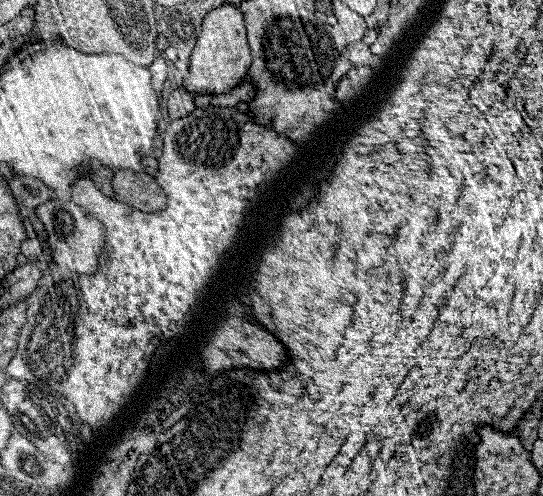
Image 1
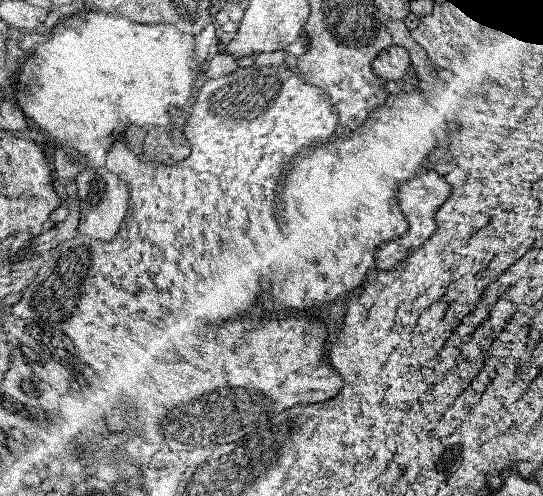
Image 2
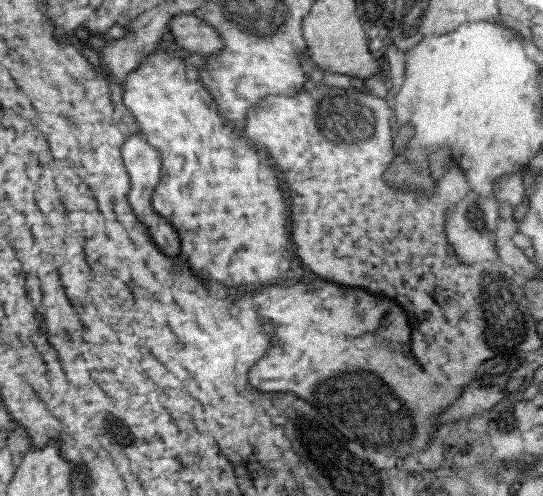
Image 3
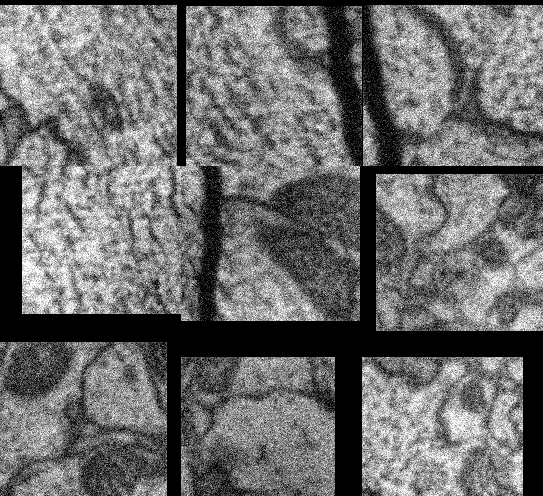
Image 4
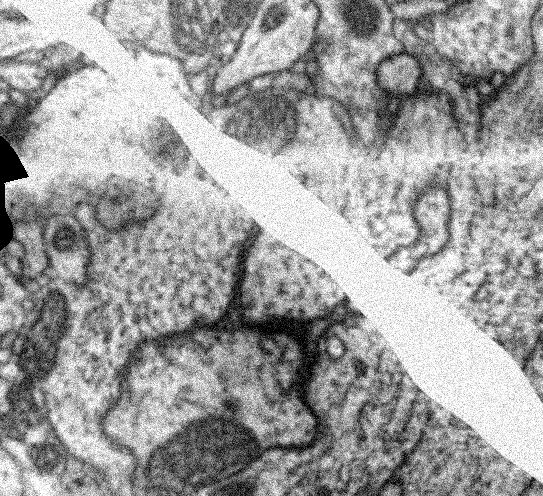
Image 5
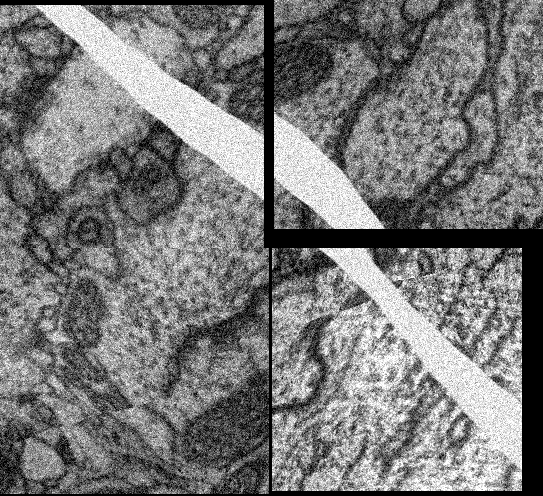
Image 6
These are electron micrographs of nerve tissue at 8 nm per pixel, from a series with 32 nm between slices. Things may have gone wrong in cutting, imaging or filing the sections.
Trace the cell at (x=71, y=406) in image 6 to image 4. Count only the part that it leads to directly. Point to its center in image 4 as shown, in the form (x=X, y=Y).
(x=537, y=272)

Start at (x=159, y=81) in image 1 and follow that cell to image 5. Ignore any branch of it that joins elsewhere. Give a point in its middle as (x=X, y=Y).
(x=198, y=83)

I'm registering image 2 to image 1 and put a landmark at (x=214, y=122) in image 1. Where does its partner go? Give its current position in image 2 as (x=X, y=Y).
(x=258, y=78)

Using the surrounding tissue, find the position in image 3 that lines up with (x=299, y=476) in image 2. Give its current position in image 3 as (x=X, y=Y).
(x=277, y=468)

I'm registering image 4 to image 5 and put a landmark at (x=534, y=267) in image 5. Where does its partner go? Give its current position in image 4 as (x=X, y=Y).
(x=85, y=185)

